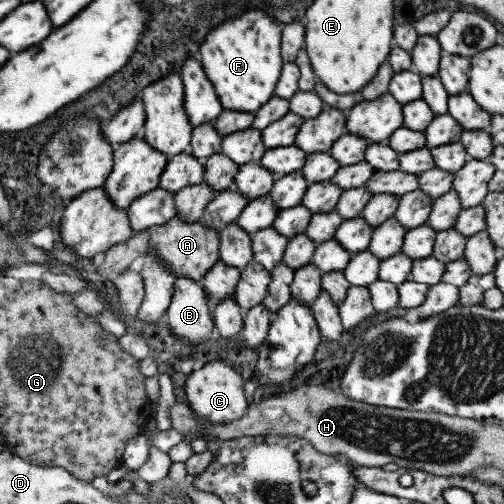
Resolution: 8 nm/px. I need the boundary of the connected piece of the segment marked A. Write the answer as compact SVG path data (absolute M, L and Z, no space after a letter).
M175 216L167 220L165 224L155 228L149 227L147 230L149 232L148 250L153 250L159 256L159 259L167 264L164 268L170 271L170 274L175 279L188 279L199 283L218 260L219 231L207 228L207 226L203 226L199 221L189 224L189 222L183 222Z

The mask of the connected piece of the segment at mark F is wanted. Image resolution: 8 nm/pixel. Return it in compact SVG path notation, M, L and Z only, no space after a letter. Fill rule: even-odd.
M250 6L237 15L221 21L217 28L213 28L211 32L207 33L209 36L200 45L197 58L207 80L215 88L215 94L217 94L223 109L254 113L274 95L273 88L275 88L275 83L281 74L283 63L279 52L281 29L281 24L275 18L260 8Z

